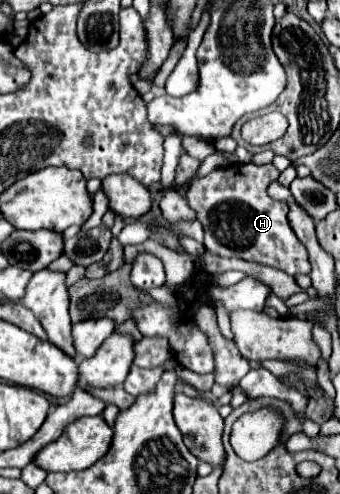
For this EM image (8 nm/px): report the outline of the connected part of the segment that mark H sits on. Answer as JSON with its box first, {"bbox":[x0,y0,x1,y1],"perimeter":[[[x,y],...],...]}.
{"bbox":[188,164,312,276],"perimeter":[[[234,164],[198,178],[188,188],[188,204],[204,226],[204,248],[216,256],[236,256],[278,268],[290,276],[312,270],[304,244],[288,224],[288,202],[268,196],[266,188],[278,178],[274,164]]]}

